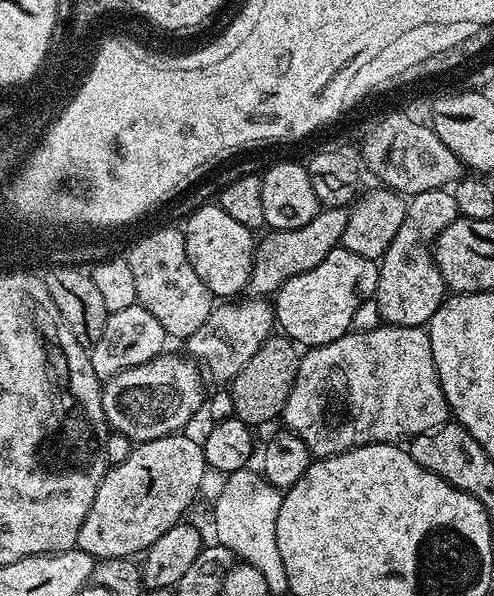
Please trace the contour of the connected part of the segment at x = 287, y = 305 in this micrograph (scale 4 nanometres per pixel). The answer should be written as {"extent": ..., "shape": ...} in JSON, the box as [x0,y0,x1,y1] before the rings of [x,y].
{"extent":[275,245,378,349],"shape":[[[340,245],[331,249],[331,253],[327,253],[319,265],[315,265],[315,269],[299,273],[299,277],[291,277],[291,281],[287,281],[275,293],[276,326],[286,339],[305,349],[322,347],[348,335],[361,302],[374,294],[377,275],[378,264],[374,260],[359,257],[359,253],[351,253]]]}

